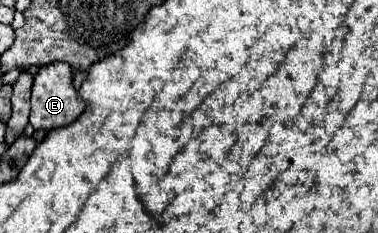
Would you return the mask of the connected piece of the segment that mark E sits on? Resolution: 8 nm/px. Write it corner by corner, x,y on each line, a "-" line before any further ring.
49,63
39,69
33,83
33,95
31,95
31,125
35,129
53,129
53,127
65,127
73,123
83,111
85,101
79,97
79,93
73,87
73,69
65,63

